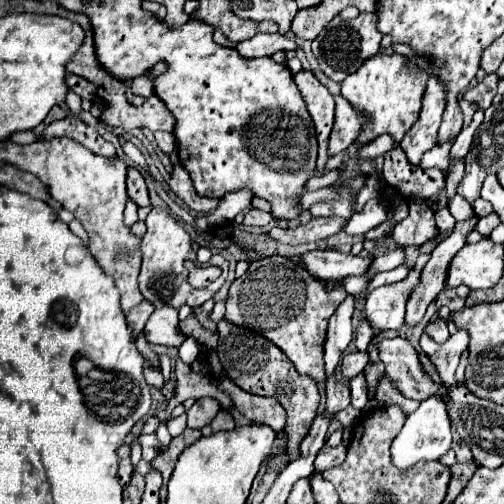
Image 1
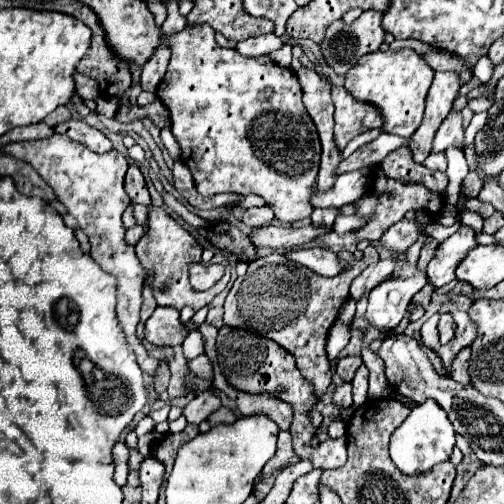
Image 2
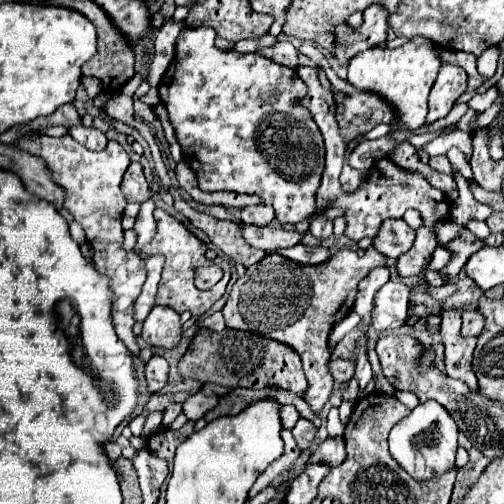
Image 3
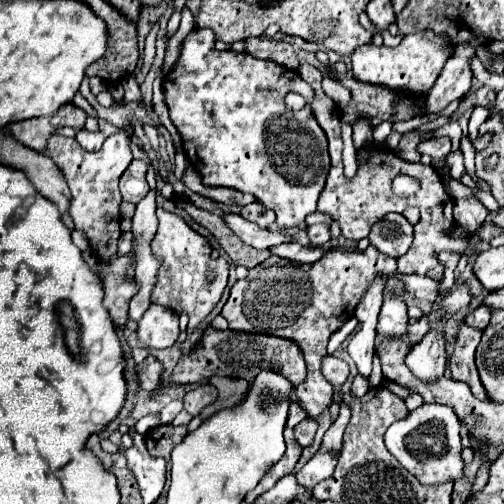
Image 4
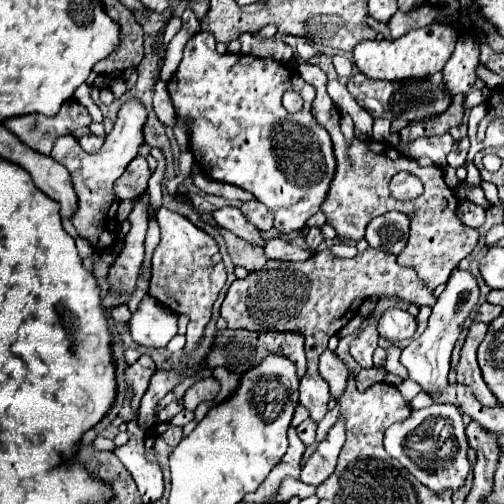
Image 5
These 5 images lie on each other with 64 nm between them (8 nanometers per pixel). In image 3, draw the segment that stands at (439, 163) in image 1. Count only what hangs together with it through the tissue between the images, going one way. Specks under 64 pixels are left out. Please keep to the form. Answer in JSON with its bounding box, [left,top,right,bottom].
[428,156,452,174]

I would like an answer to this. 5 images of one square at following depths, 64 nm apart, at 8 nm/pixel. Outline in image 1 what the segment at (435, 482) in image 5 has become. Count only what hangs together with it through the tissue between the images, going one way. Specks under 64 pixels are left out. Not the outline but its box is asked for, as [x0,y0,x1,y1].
[392,398,452,468]

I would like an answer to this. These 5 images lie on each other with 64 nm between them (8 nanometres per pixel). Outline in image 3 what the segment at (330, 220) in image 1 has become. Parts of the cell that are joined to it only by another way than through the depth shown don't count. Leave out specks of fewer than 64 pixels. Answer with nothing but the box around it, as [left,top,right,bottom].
[240,226,304,252]

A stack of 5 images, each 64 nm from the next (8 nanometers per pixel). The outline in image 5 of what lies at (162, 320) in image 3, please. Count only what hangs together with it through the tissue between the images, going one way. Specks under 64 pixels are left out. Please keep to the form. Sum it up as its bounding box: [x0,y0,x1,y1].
[130,296,178,348]

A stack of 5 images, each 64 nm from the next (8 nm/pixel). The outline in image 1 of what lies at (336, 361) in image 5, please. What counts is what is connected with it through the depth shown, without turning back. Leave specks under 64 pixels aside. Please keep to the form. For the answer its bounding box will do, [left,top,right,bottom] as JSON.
[340,352,368,378]

